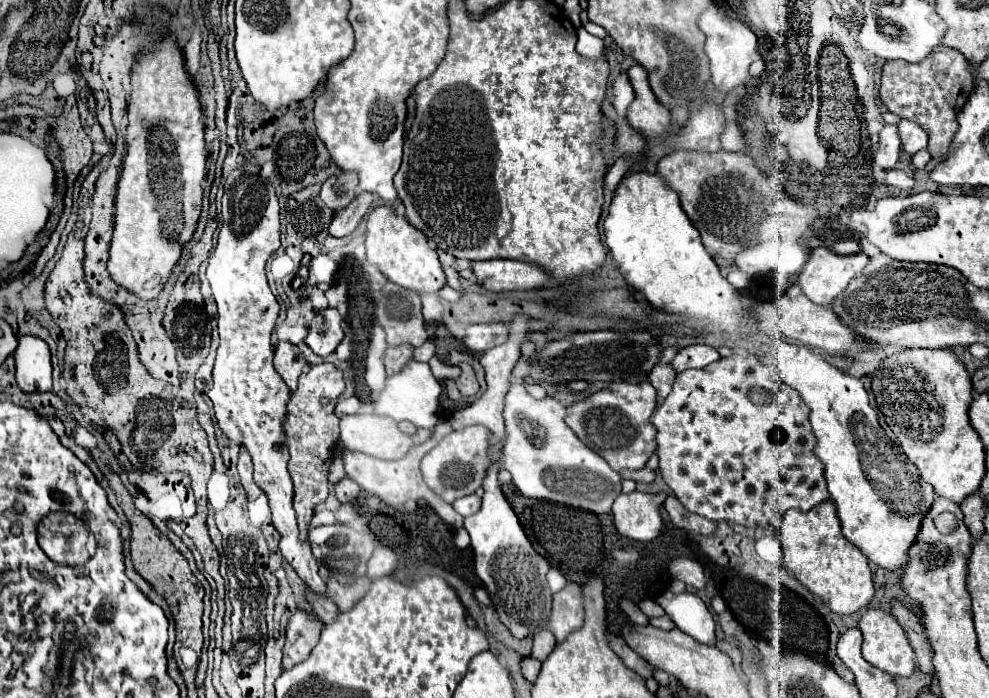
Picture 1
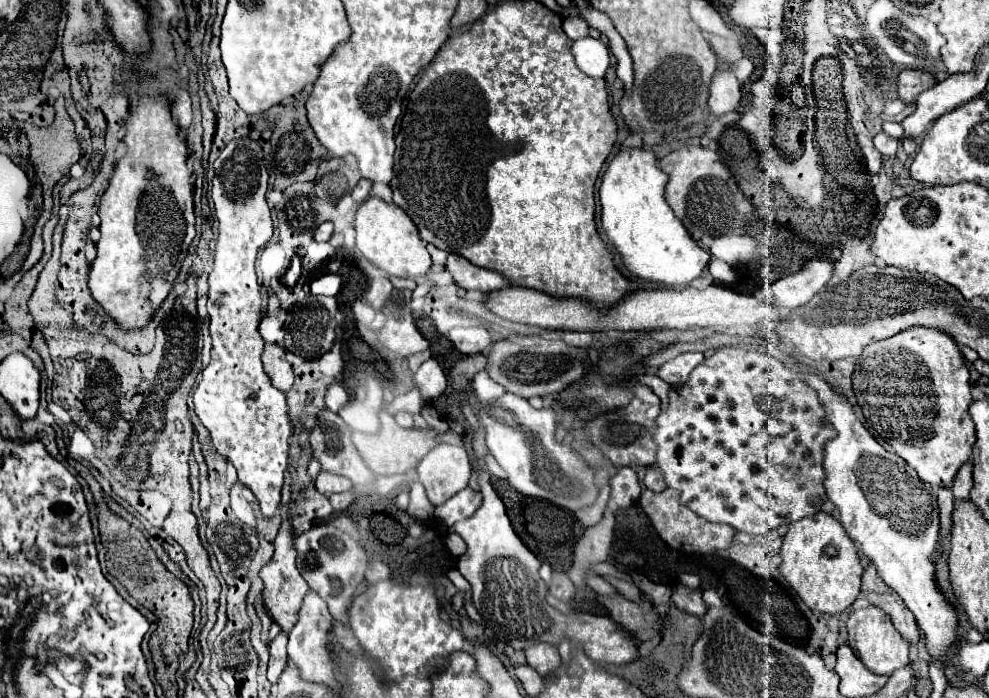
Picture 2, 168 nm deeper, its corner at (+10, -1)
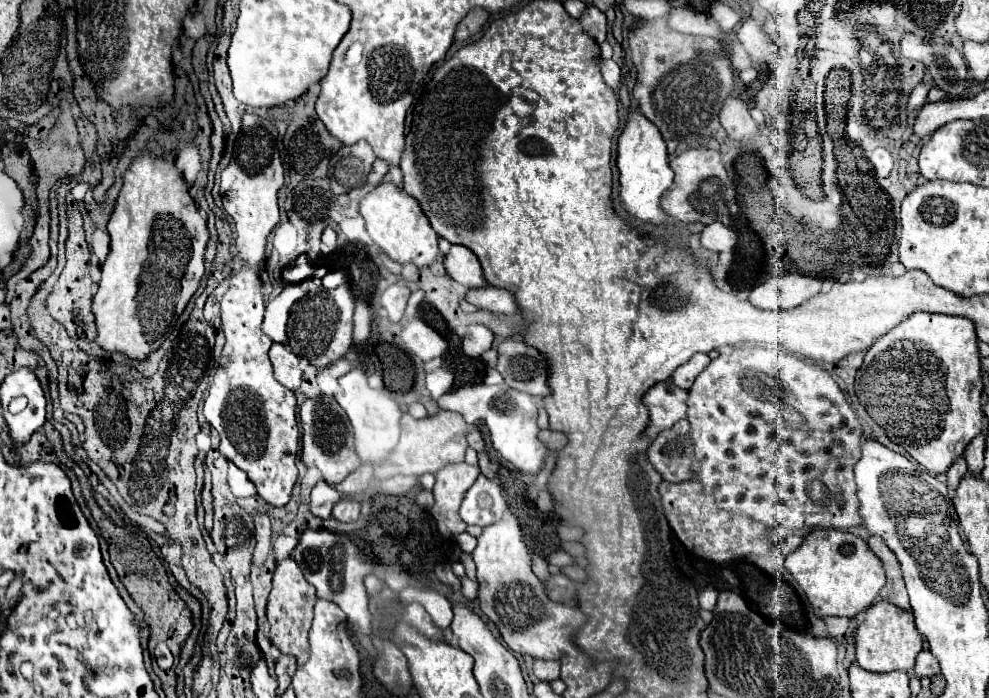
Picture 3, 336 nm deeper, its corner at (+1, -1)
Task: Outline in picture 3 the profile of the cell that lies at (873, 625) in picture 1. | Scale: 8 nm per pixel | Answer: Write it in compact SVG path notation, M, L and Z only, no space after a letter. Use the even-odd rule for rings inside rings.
M876 602L866 610L864 622L856 632L856 662L860 668L870 672L892 672L904 670L910 672L914 668L914 658L922 650L922 636L914 624L910 612L900 610L890 602Z

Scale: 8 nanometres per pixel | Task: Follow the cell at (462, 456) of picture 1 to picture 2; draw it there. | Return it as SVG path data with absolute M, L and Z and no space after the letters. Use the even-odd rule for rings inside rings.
M439 444L417 466L419 480L433 506L443 504L463 490L471 478L471 458L465 448Z

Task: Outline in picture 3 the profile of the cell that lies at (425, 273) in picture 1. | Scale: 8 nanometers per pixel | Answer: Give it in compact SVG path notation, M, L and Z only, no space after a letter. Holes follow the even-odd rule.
M394 184L376 186L360 202L360 214L366 220L366 230L372 238L372 242L376 246L380 246L382 252L386 256L390 256L392 260L396 260L400 264L412 262L418 268L430 266L436 260L436 256L438 256L436 232L432 230L428 218L420 210L420 204L412 196L400 192L400 188L396 188Z

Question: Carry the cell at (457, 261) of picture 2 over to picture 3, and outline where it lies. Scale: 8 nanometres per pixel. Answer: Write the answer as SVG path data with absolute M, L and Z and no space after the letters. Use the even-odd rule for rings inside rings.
M452 246L444 260L444 266L450 278L454 278L458 284L466 288L482 288L488 284L478 258L466 246Z

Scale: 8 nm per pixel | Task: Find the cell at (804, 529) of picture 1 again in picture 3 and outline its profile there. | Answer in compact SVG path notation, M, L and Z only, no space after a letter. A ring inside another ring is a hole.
M814 528L804 538L804 542L792 554L788 554L786 568L806 592L814 614L820 618L856 616L876 600L880 588L886 582L882 562L868 548L868 544L850 532L832 528Z

